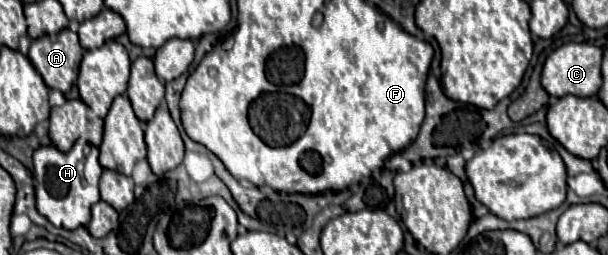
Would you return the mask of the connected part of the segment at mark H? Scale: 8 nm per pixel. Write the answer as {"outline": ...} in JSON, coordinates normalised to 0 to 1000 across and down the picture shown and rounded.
{"outline":[[[140,553],[102,600],[92,576],[66,576],[56,600],[56,694],[59,694],[59,796],[63,827],[102,898],[141,890],[148,867],[148,812],[164,776],[163,706],[168,655],[161,639],[163,580]]]}

